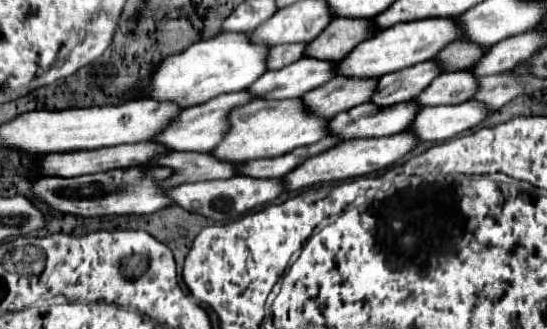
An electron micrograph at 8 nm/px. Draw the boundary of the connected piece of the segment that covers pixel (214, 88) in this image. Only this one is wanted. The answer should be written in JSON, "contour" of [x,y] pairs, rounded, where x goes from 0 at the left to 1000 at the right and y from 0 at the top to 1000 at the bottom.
{"contour":[[[402,97],[391,116],[355,128],[329,164],[307,170],[285,207],[271,274],[260,286],[282,304],[318,304],[329,322],[362,322],[410,280],[450,274],[475,225],[483,225],[483,164],[490,140],[461,140],[450,97]]]}

